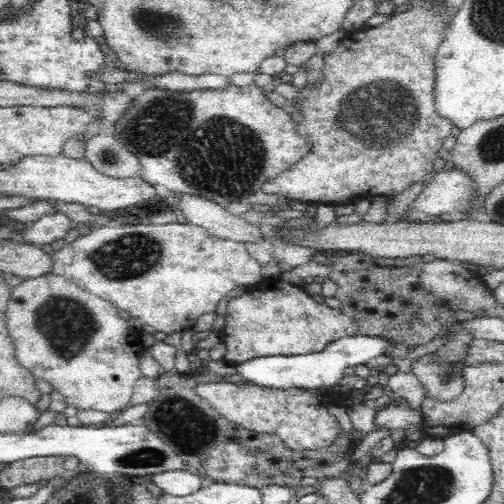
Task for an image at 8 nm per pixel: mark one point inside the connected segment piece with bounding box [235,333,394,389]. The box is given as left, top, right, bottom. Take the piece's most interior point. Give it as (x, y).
(324, 368)

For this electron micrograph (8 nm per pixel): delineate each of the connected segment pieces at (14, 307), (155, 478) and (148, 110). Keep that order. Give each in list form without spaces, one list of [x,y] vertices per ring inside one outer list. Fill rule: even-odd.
[[[57,274],[22,279],[22,283],[12,289],[5,313],[19,363],[62,393],[70,406],[102,412],[126,409],[135,382],[143,376],[140,356],[145,350],[140,331],[128,325],[127,316],[112,303],[81,290],[77,284]]]
[[[192,470],[168,471],[151,474],[150,482],[160,488],[166,496],[172,498],[188,497],[199,490],[204,480]]]
[[[254,82],[250,86],[234,86],[229,83],[223,88],[216,89],[193,89],[190,91],[172,91],[164,89],[158,84],[152,84],[145,87],[140,96],[132,96],[126,104],[126,108],[120,112],[120,118],[114,122],[115,130],[114,135],[122,147],[126,148],[130,153],[134,154],[138,161],[140,161],[141,174],[143,179],[154,185],[156,183],[162,184],[165,188],[172,192],[187,192],[188,194],[198,194],[205,196],[214,202],[222,204],[223,201],[245,201],[247,196],[255,192],[262,191],[263,186],[267,182],[272,182],[279,174],[292,170],[294,166],[300,164],[302,158],[308,158],[314,152],[314,145],[312,145],[311,136],[299,126],[299,120],[294,113],[285,112],[282,108],[274,105],[266,92],[272,92],[270,88],[260,89]]]

